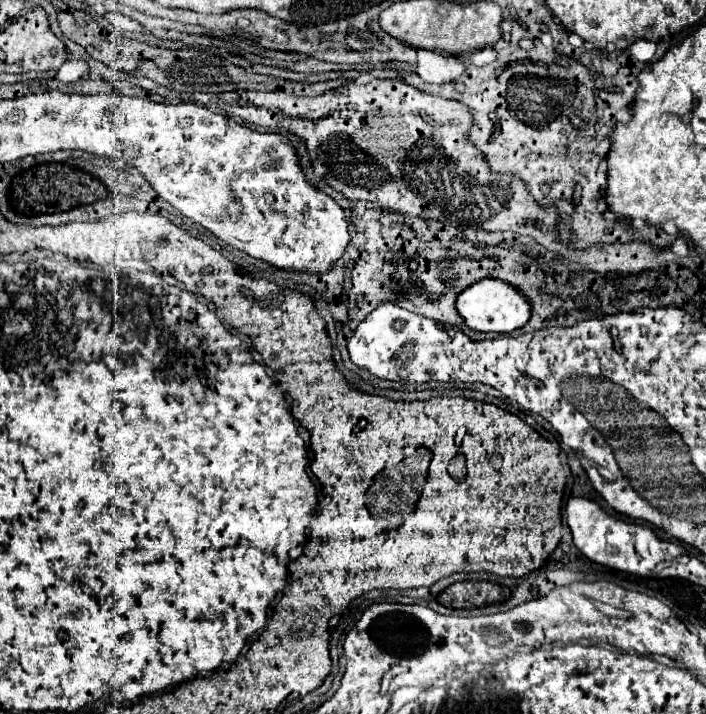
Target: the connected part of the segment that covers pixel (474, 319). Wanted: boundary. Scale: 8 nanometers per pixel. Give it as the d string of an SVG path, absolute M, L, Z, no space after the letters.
M484 278L472 284L470 288L466 288L458 296L456 306L460 316L466 320L466 326L482 332L506 334L522 328L532 316L532 304L526 300L526 296L518 292L518 288L514 288L512 284L506 284L504 280L494 280L494 278Z

